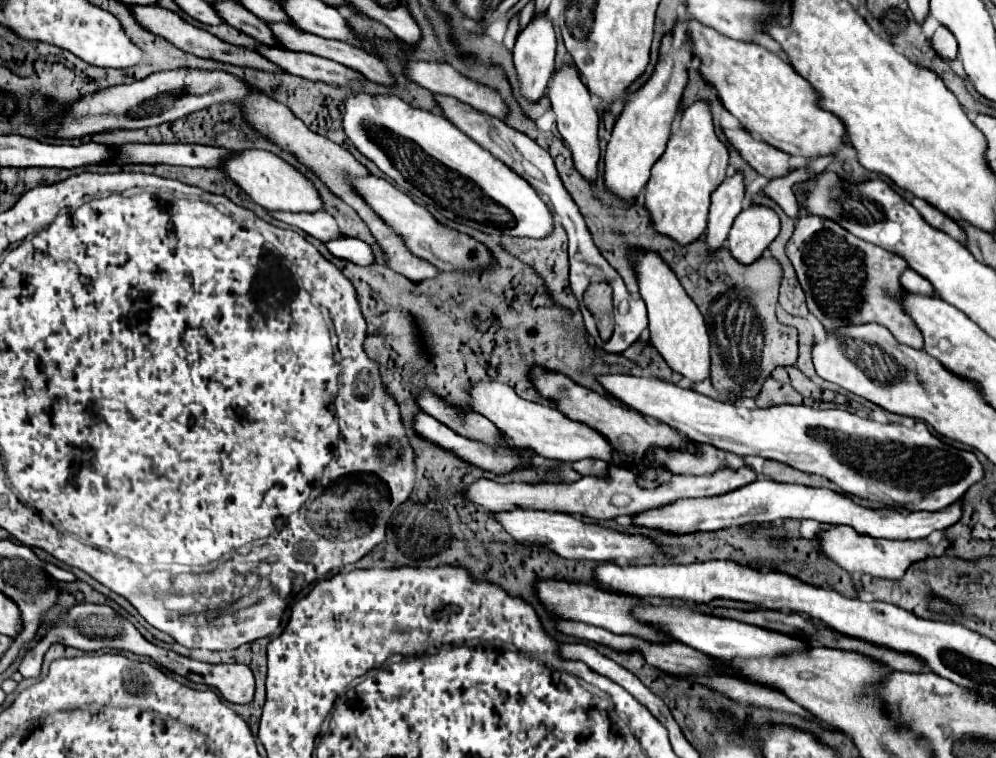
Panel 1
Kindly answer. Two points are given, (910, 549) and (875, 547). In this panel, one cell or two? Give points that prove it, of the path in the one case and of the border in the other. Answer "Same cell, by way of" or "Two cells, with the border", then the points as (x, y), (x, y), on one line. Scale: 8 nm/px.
Same cell, by way of (885, 560)

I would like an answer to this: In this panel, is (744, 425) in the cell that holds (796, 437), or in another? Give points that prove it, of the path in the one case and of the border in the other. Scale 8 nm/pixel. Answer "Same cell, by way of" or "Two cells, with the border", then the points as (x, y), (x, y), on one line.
Same cell, by way of (770, 431)

